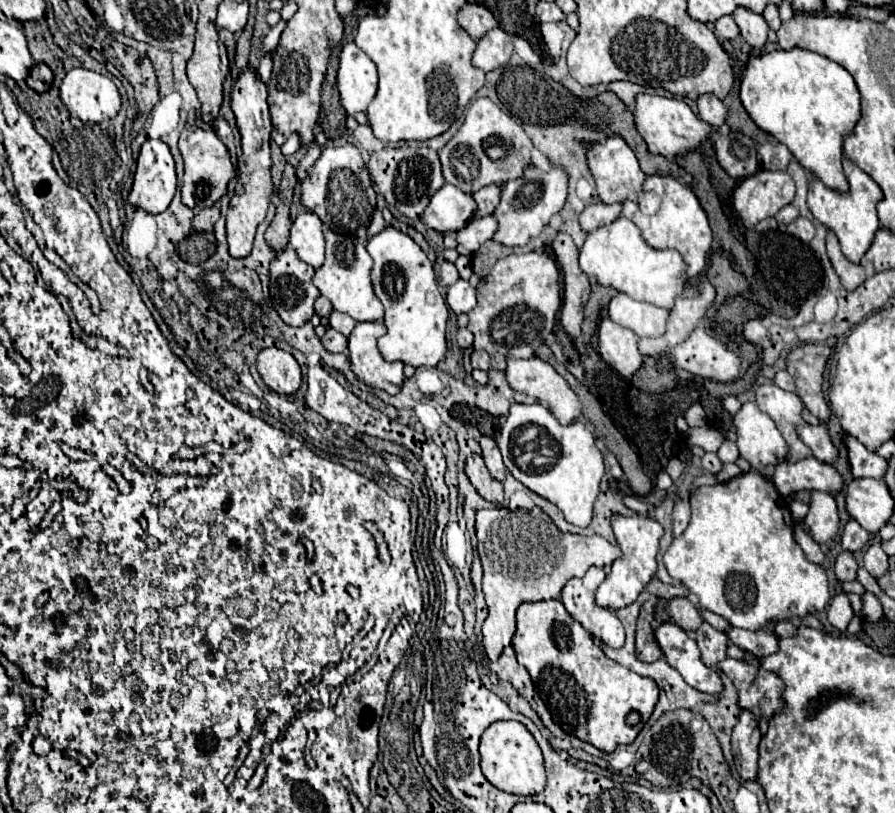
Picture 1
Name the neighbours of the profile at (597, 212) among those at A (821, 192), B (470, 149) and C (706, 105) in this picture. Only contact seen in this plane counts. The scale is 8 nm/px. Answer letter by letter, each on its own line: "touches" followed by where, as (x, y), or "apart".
A: apart
B: apart
C: apart

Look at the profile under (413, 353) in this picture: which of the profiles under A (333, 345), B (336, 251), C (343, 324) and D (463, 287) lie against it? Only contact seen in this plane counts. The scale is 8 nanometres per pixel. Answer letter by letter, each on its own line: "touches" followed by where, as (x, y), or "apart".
A: apart
B: touches (371, 280)
C: apart
D: touches (447, 304)

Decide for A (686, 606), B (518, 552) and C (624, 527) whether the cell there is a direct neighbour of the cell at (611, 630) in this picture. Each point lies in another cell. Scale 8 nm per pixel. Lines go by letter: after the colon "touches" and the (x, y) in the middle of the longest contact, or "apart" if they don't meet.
A: apart
B: touches (579, 577)
C: touches (595, 594)

